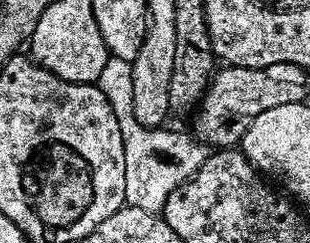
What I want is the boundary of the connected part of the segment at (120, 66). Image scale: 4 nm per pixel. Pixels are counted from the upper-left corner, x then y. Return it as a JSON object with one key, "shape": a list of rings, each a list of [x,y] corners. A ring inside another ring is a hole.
{"shape":[[[110,56],[107,67],[103,67],[96,84],[107,95],[109,105],[115,111],[115,119],[119,119],[119,131],[123,131],[125,205],[134,205],[148,213],[160,214],[167,203],[167,195],[171,195],[175,187],[179,187],[200,171],[207,149],[188,132],[172,133],[169,127],[150,127],[137,122],[131,99],[132,70],[130,62]]]}

